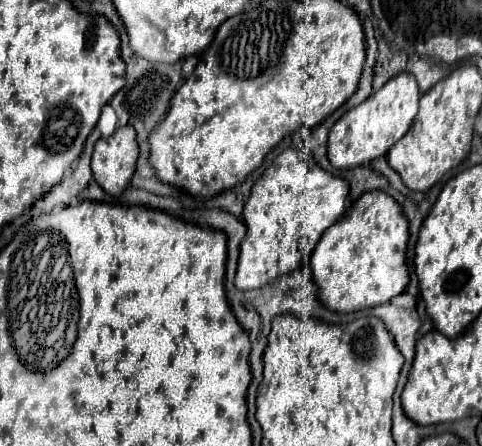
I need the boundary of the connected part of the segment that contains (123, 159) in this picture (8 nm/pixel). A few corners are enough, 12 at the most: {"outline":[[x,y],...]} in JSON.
{"outline":[[121,127],[95,143],[93,179],[117,197],[129,187],[139,147]]}

